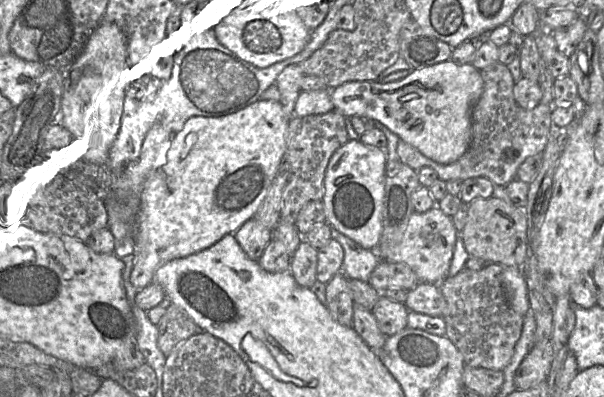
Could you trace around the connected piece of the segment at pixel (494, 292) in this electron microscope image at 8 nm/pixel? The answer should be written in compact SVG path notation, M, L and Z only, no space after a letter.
M490 264L478 271L464 269L438 284L446 302L442 314L445 336L462 354L466 366L503 371L521 336L523 317L507 302L501 283L503 270L500 264Z

